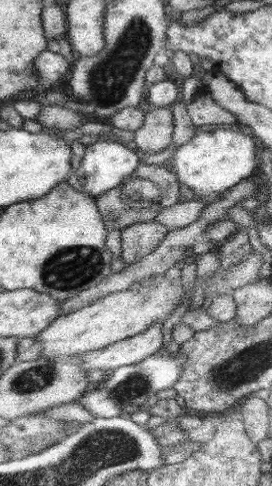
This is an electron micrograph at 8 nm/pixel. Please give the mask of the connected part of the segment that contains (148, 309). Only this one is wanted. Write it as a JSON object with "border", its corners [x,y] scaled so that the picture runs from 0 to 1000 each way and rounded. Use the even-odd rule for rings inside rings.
{"border":[[[599,574],[555,591],[518,588],[511,597],[415,601],[309,630],[290,638],[217,648],[129,695],[158,708],[158,739],[261,739],[283,728],[371,720],[419,704],[474,695],[540,679],[574,663],[599,663],[680,613],[654,576]]]}

